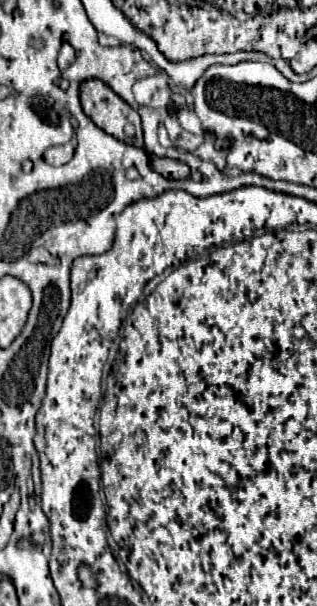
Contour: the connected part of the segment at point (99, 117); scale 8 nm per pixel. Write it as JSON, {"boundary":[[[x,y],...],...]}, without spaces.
{"boundary":[[[86,80],[80,88],[80,100],[84,114],[90,116],[96,126],[130,146],[144,148],[138,112],[130,108],[118,94],[114,94],[104,82]]]}

